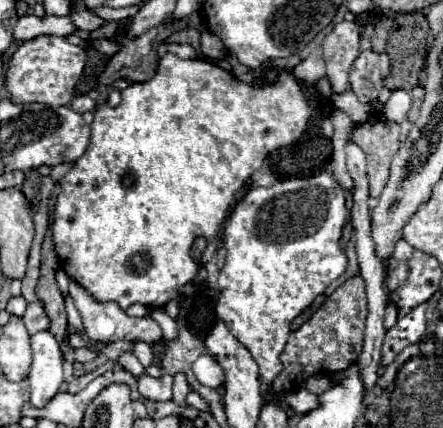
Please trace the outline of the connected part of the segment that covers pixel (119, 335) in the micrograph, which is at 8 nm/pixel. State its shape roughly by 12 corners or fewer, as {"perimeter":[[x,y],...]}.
{"perimeter":[[70,282],[70,296],[96,342],[162,340],[150,318],[126,316]]}

